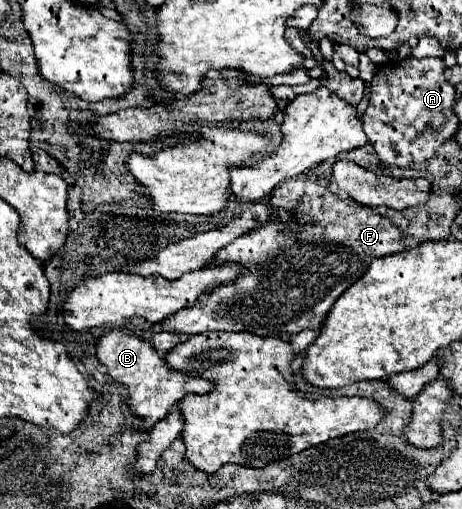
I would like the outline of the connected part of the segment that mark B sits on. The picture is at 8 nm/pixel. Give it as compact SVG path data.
M113 329L97 339L97 359L107 367L107 373L121 385L129 389L127 405L135 417L141 419L137 429L151 429L157 421L161 421L173 405L177 405L187 391L183 385L187 383L187 375L179 371L171 371L165 365L165 359L153 349L153 345L141 337L137 337L129 329Z

